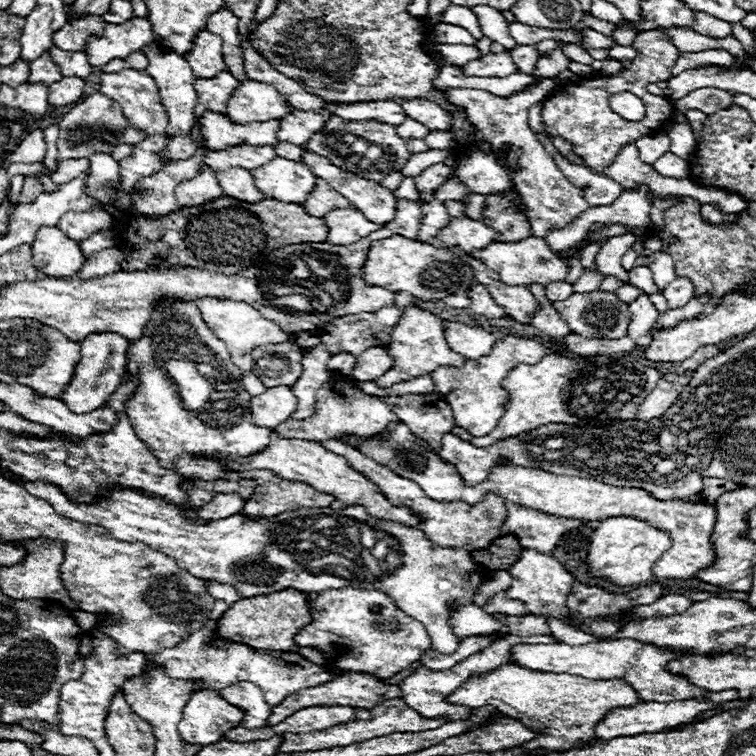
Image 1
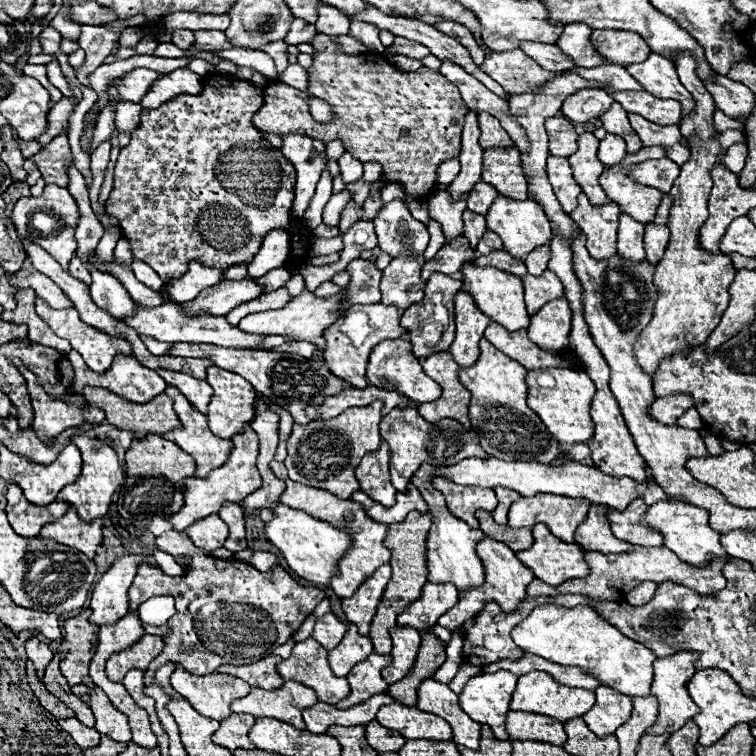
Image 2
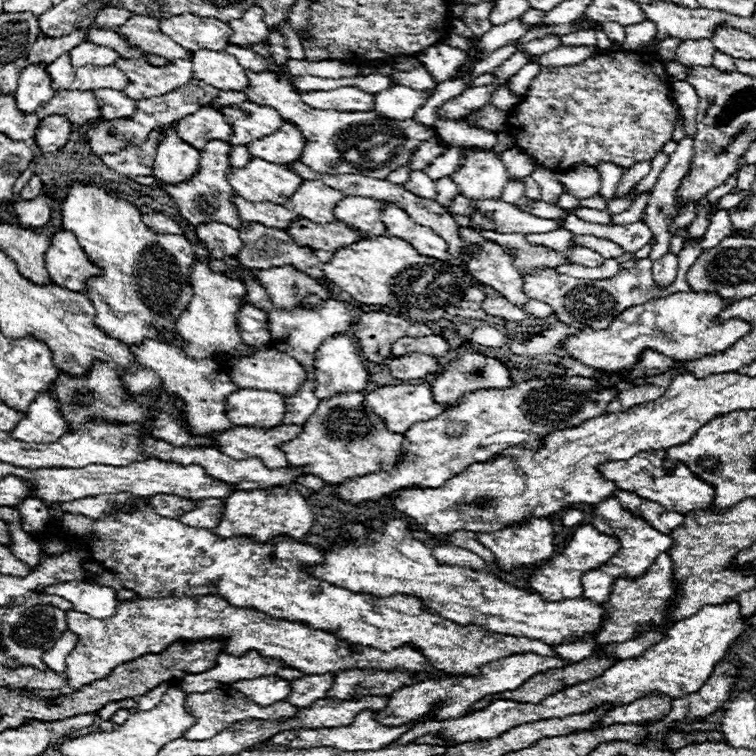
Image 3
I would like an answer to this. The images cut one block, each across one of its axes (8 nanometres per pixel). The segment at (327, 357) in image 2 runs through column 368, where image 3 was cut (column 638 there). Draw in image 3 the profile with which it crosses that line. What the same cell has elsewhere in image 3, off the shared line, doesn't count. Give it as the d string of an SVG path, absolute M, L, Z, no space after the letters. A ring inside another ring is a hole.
M678 292L666 298L656 298L640 306L632 306L624 310L610 322L606 330L580 330L572 336L566 336L560 342L560 350L570 354L574 360L592 366L594 370L618 372L630 370L640 352L650 348L666 354L676 362L690 362L702 356L722 352L730 348L736 340L750 332L750 324L744 320L728 320L722 326L714 326L712 318L728 304L728 300L718 298L718 294L702 294L702 292Z

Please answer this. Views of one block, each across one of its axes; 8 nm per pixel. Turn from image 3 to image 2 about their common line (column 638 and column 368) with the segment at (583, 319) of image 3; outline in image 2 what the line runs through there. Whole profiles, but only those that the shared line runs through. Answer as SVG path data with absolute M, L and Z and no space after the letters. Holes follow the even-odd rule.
M356 258L348 264L348 272L352 276L350 284L346 286L346 302L344 308L354 304L376 304L381 300L380 286L382 271L376 268L374 262Z

